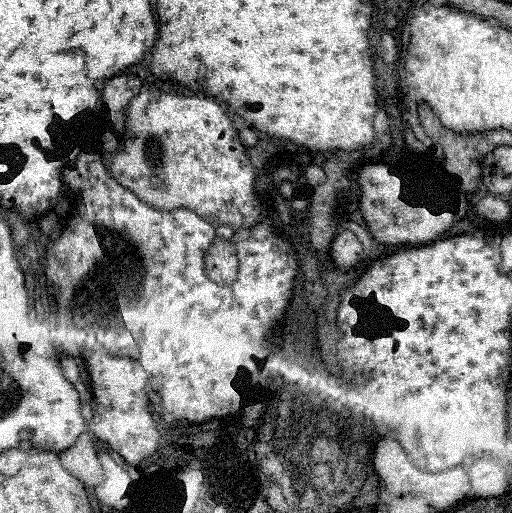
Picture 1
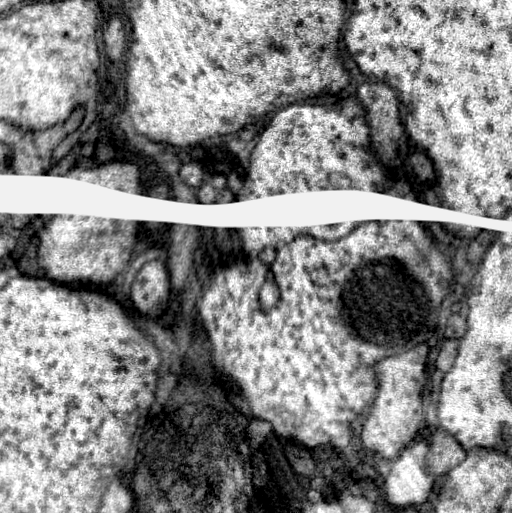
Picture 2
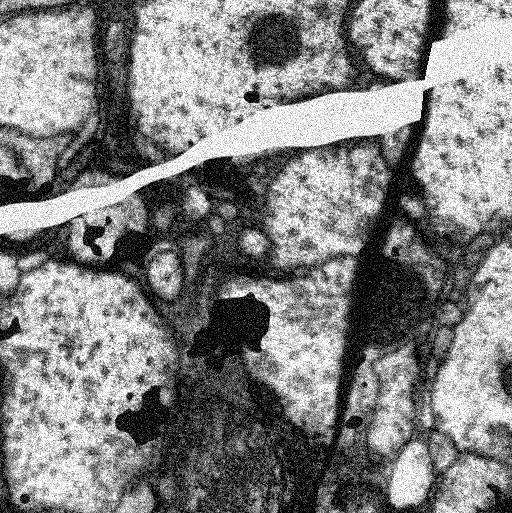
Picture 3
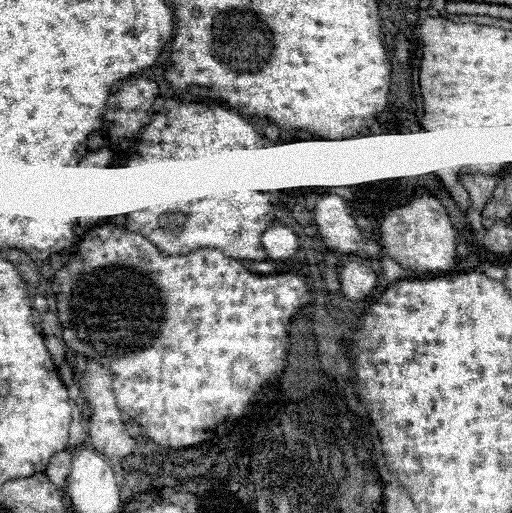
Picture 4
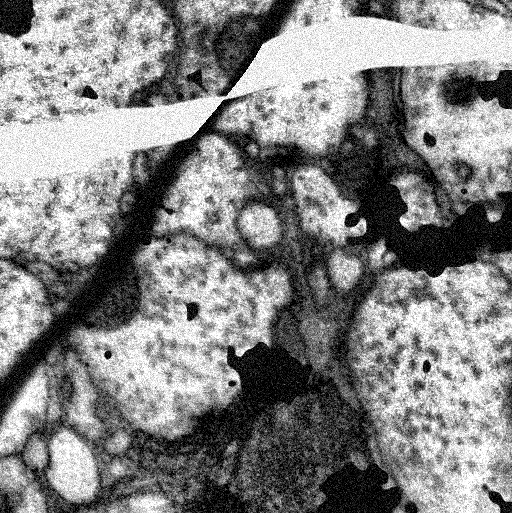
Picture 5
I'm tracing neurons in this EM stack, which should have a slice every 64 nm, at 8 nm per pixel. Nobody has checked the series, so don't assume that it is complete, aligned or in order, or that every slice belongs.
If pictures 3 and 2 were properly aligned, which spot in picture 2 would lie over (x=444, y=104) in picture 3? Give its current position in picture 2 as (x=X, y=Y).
(x=466, y=74)

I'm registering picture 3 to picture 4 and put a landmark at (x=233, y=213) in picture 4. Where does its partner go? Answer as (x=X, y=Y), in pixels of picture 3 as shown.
(x=307, y=219)

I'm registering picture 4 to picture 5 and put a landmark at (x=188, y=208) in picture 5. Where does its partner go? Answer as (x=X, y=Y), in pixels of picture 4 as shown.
(x=213, y=227)

